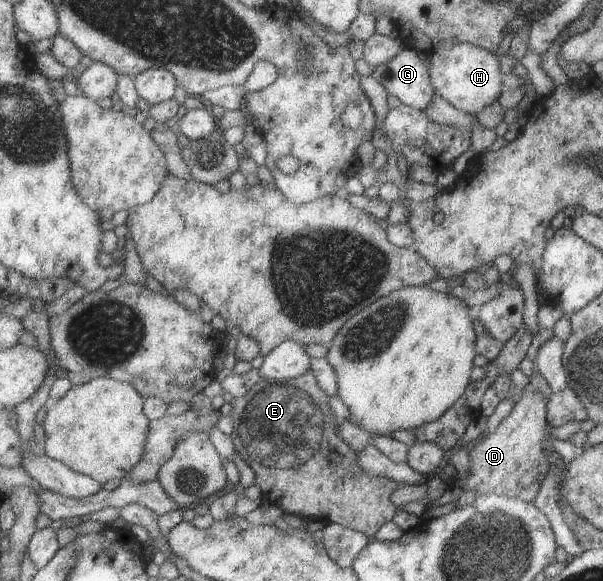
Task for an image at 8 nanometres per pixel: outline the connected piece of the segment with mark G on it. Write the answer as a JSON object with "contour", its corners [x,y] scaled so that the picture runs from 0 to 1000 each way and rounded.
{"contour":[[[672,81],[650,103],[620,117],[615,131],[630,141],[643,162],[658,165],[667,181],[680,181],[703,191],[716,176],[720,151],[713,141],[713,122],[708,105],[701,103],[698,90]]]}

